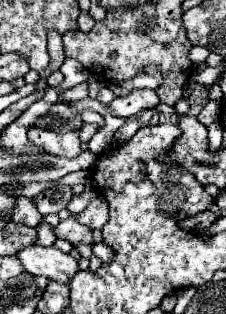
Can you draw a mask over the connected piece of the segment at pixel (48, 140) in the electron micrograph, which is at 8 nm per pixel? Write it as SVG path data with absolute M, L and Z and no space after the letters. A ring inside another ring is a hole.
M32 127L28 131L28 139L32 143L36 143L38 147L42 147L46 153L58 155L58 157L76 157L80 155L80 139L78 139L78 131L68 131L68 133L56 133L52 129L38 129Z

